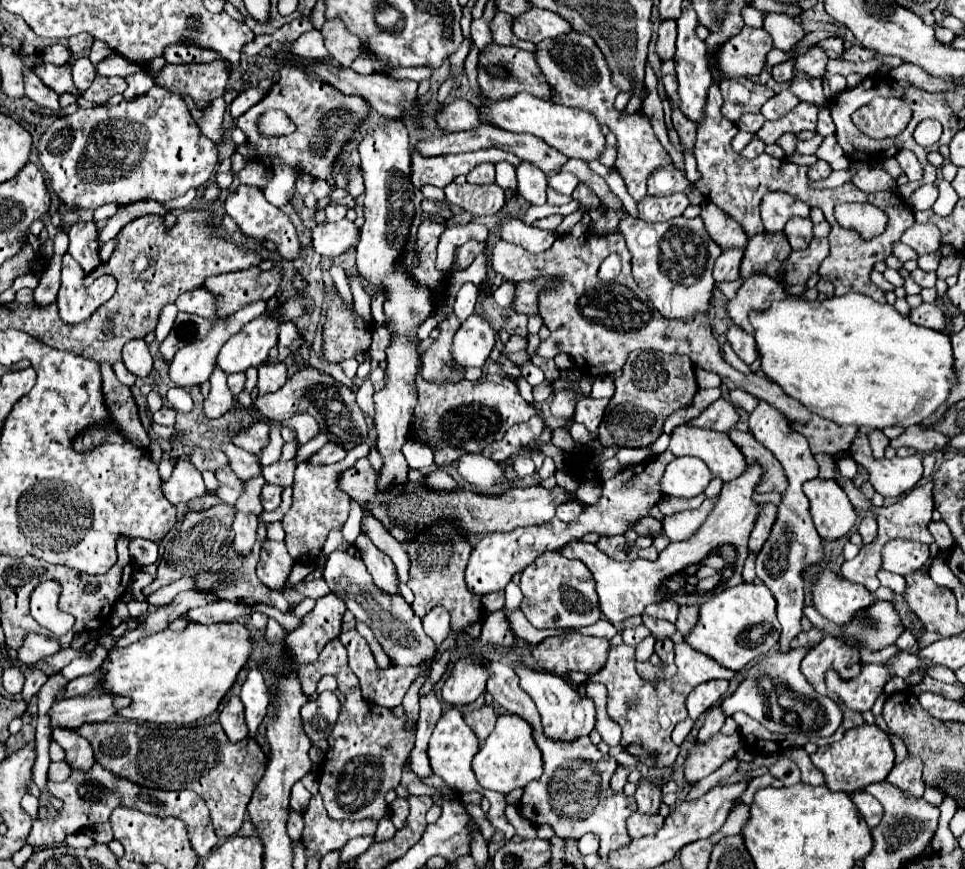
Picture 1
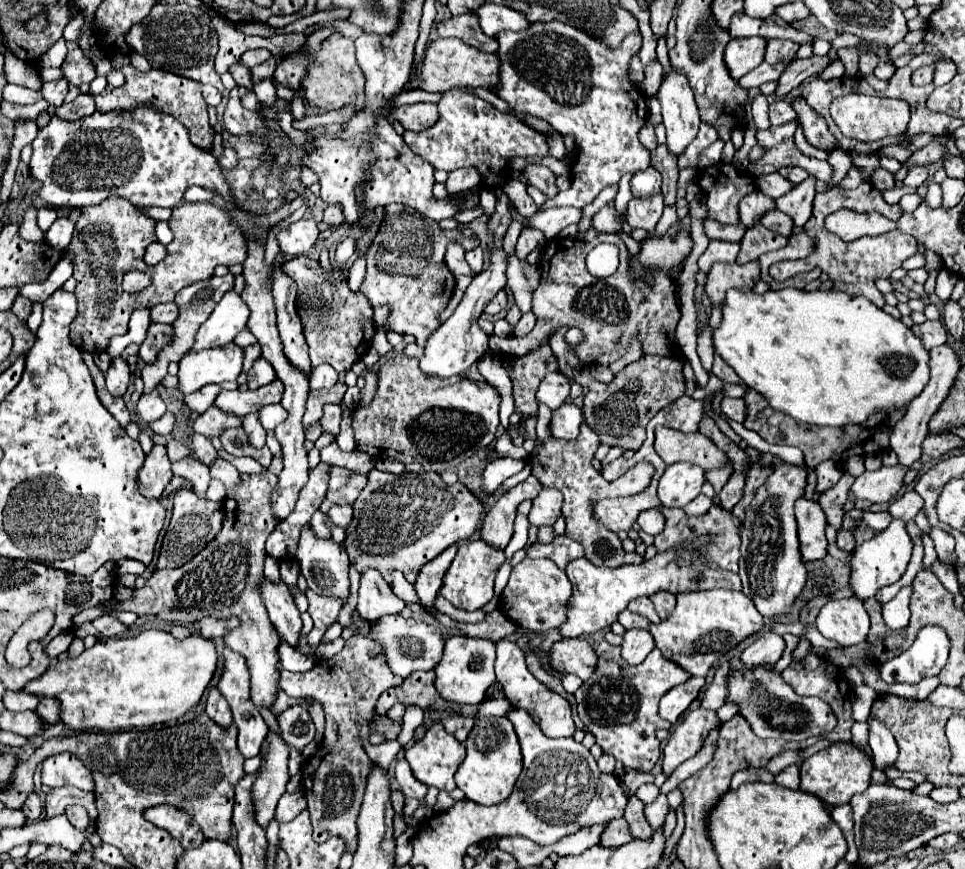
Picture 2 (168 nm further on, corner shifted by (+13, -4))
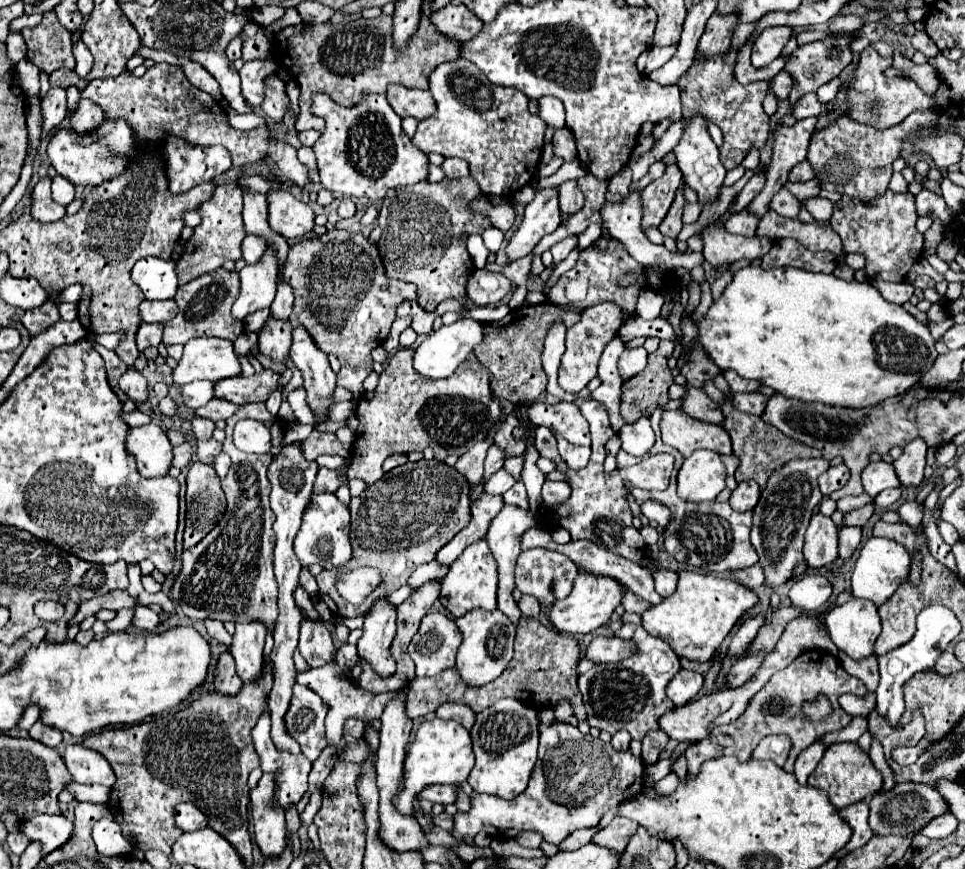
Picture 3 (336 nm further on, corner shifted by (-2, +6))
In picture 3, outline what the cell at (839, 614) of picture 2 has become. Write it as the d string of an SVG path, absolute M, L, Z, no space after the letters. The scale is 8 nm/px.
M851 599L837 605L827 613L825 623L831 641L847 657L859 661L873 655L873 643L881 633L881 619L871 601Z

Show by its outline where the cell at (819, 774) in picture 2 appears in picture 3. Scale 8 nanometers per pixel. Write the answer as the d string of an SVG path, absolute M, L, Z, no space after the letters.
M835 743L835 745L827 747L815 773L809 775L809 785L823 789L829 795L831 805L835 809L843 809L855 801L863 801L867 797L873 797L881 789L883 777L873 767L869 755L863 753L857 743Z

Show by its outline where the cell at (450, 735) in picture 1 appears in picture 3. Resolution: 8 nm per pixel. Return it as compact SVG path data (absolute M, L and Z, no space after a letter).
M431 719L423 721L415 733L415 739L407 747L403 763L403 789L395 797L395 809L399 813L415 815L413 799L423 791L423 787L443 783L443 785L461 785L475 765L475 755L471 749L469 731L455 721Z

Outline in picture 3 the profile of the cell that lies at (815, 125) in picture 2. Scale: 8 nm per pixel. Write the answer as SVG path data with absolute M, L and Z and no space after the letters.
M929 109L915 111L903 123L887 131L875 131L873 127L857 123L849 117L841 117L835 125L813 135L807 161L815 169L817 173L815 177L819 179L821 189L839 191L841 195L847 195L853 199L875 199L875 195L883 195L883 191L887 191L887 185L893 173L891 163L899 157L899 151L905 139L909 139L913 133L917 133L925 125L935 125L937 119L939 115Z

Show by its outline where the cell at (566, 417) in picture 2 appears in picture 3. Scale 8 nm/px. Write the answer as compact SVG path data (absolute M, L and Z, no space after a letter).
M535 401L527 409L527 417L533 425L543 425L553 431L561 459L571 469L583 469L589 463L589 427L575 403L561 401L551 405L545 401Z

